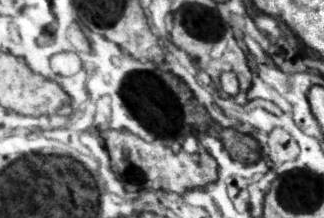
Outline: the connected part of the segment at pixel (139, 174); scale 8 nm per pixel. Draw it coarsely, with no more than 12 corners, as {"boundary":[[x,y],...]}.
{"boundary":[[104,133],[126,191],[184,195],[218,179],[214,157]]}

